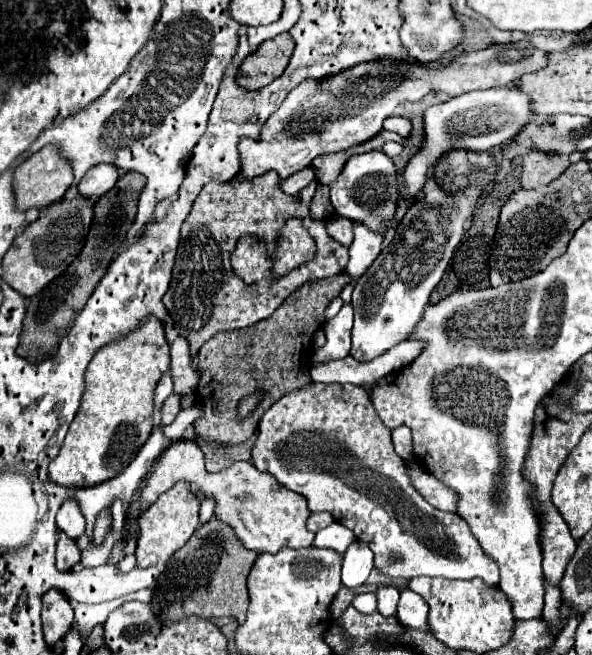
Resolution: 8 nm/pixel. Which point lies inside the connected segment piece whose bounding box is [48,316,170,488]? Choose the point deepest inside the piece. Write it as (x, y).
(115, 418)

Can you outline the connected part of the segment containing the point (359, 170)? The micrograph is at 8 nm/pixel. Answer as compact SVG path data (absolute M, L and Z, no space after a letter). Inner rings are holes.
M372 150L366 154L352 156L346 162L338 180L330 188L330 200L338 214L356 222L364 222L364 226L376 232L380 230L388 232L398 224L396 212L398 212L400 190L402 190L400 172L392 162L392 158L388 158L382 150Z

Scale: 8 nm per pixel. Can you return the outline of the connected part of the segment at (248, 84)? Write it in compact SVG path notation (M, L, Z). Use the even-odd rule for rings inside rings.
M288 32L266 40L254 54L250 54L238 76L238 84L248 90L260 90L274 82L288 66L294 50L292 36Z

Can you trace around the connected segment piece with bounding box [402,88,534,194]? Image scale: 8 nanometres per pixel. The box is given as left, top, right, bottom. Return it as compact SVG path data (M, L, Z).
M490 88L480 92L468 92L456 96L444 104L432 106L424 114L426 124L426 140L418 154L412 156L410 164L404 170L404 192L416 194L428 178L432 178L432 168L440 154L452 148L468 148L468 150L488 150L500 144L510 142L520 134L520 130L534 120L530 110L530 98L516 88Z

